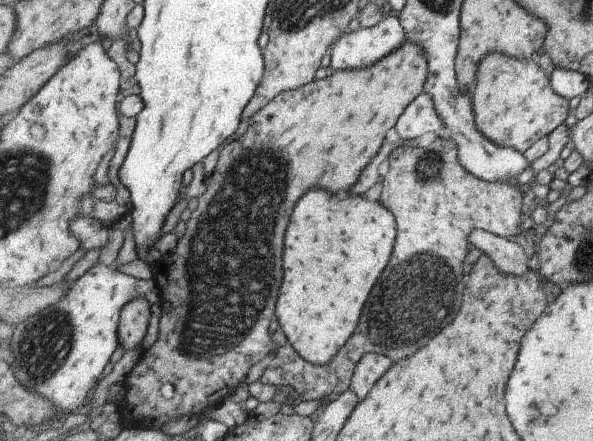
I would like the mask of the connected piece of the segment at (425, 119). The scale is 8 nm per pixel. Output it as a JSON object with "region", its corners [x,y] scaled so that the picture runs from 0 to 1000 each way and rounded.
{"region":[[[717,209],[690,236],[669,277],[669,299],[680,317],[700,317],[727,299],[739,313],[750,304],[750,288],[737,254],[730,218]]]}

